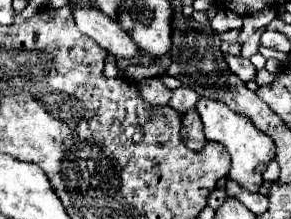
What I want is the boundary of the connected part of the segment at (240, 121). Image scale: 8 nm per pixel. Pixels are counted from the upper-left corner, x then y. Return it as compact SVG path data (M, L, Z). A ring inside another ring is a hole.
M199 98L197 110L199 110L199 116L203 120L207 140L221 142L231 156L229 178L233 178L241 188L245 188L249 192L257 192L263 184L263 176L255 170L257 170L259 164L271 164L271 160L275 160L275 142L267 134L255 130L255 126L251 124L249 118L243 118L243 114L235 114L223 102L209 100L209 98Z

